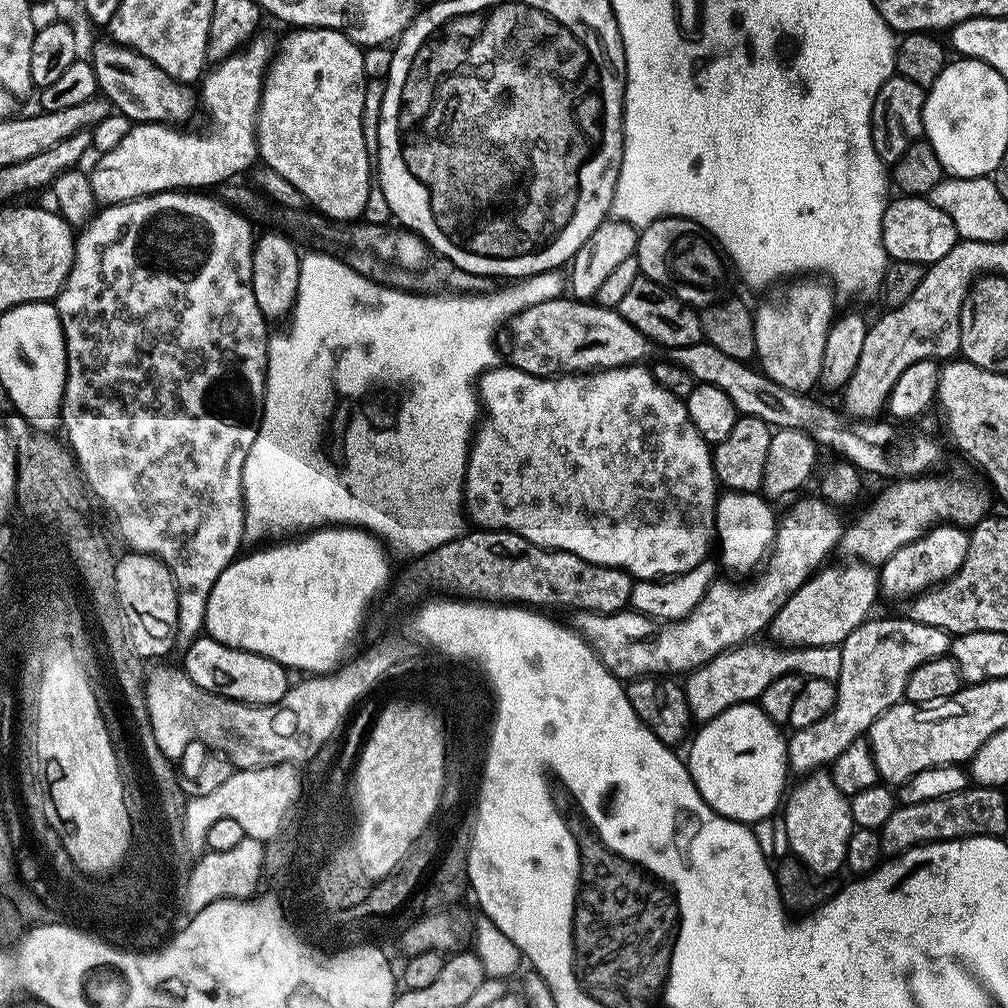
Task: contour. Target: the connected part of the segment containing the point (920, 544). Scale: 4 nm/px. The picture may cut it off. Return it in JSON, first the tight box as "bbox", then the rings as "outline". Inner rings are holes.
{"bbox":[878,526,969,602],"outline":[[[936,526],[914,542],[904,544],[878,572],[878,592],[888,600],[912,602],[925,592],[952,579],[968,553],[969,533],[960,526]]]}

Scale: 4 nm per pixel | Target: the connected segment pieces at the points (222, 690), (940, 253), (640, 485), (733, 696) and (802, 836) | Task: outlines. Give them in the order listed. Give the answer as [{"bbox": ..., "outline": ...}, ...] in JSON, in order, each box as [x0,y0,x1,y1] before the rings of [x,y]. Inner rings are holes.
[{"bbox":[182,634,290,706],"outline":[[[201,634],[187,645],[182,671],[201,693],[222,696],[225,700],[237,700],[250,705],[276,706],[285,699],[290,687],[289,669],[265,656],[231,648],[222,642]]]},{"bbox":[882,195,958,265],"outline":[[[897,195],[889,199],[882,218],[882,242],[892,260],[905,260],[930,265],[946,258],[958,243],[954,222],[938,206],[931,204],[923,196]]]},{"bbox":[462,362,718,580],"outline":[[[640,362],[622,364],[616,368],[588,370],[583,374],[560,374],[557,380],[543,380],[542,377],[535,376],[532,372],[523,372],[520,368],[493,366],[487,369],[478,380],[482,419],[470,441],[468,466],[464,469],[463,491],[466,495],[462,504],[465,509],[468,507],[468,512],[476,523],[473,525],[484,530],[513,532],[543,548],[558,548],[562,552],[578,554],[578,558],[591,564],[620,568],[636,580],[660,580],[680,576],[703,562],[709,555],[708,547],[711,544],[713,547],[714,544],[718,499],[718,481],[712,470],[710,445],[704,441],[702,434],[698,434],[698,430],[694,430],[687,403],[663,388],[652,376],[651,367],[643,368],[644,366]]]},{"bbox":[682,642,842,721],"outline":[[[748,642],[743,646],[729,648],[721,656],[715,656],[708,664],[695,669],[685,679],[689,679],[688,681],[683,681],[682,687],[688,699],[688,705],[697,721],[713,720],[718,714],[722,714],[735,704],[759,701],[764,695],[766,686],[779,681],[779,676],[784,676],[787,672],[801,672],[801,677],[809,680],[822,678],[834,682],[840,677],[842,658],[839,647],[814,646],[781,650],[776,646],[755,648],[754,645],[755,643]]]},{"bbox":[782,770,854,878],"outline":[[[813,770],[803,777],[797,790],[800,801],[785,799],[782,804],[784,812],[784,832],[788,835],[791,855],[802,861],[808,871],[820,878],[828,878],[831,872],[843,869],[846,864],[848,840],[854,831],[849,797],[834,786],[831,771]]]}]

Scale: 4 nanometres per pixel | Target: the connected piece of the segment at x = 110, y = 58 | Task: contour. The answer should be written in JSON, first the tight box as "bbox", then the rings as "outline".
{"bbox":[91,42,192,125],"outline":[[[108,42],[108,45],[97,54],[96,60],[91,61],[93,70],[96,72],[96,87],[108,100],[113,109],[116,108],[125,116],[128,122],[143,122],[145,124],[160,124],[167,122],[169,125],[179,125],[179,120],[184,120],[192,112],[192,92],[179,84],[175,75],[162,71],[154,62],[150,62],[145,56],[140,56],[131,48],[117,46]]]}

